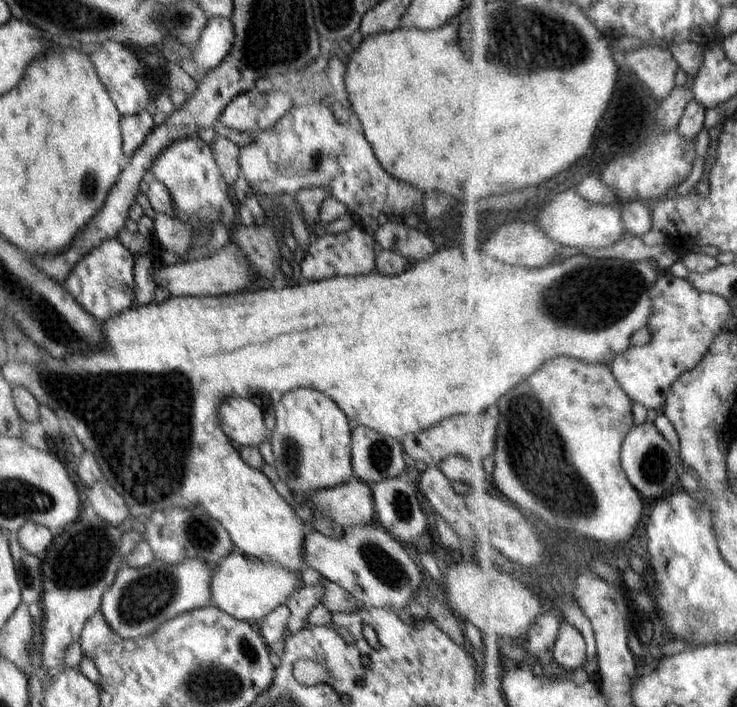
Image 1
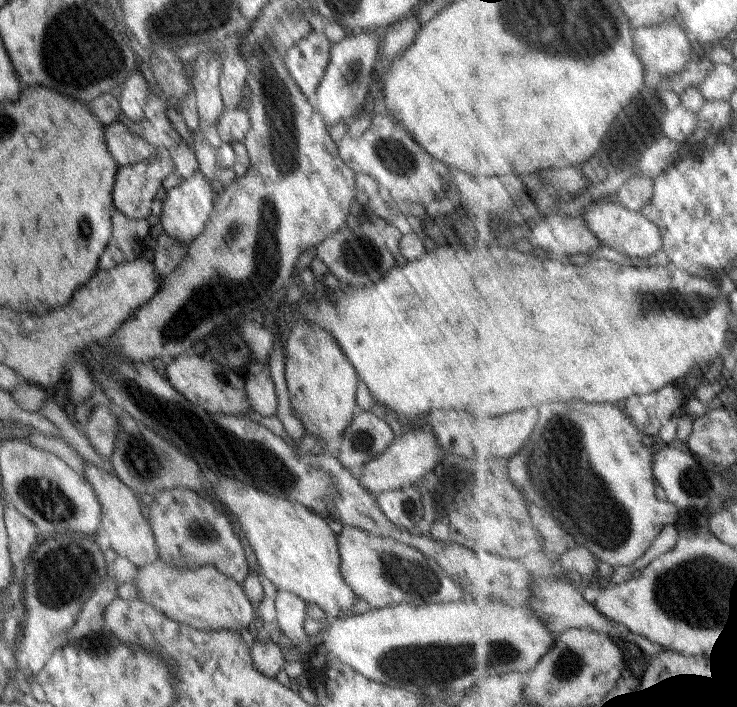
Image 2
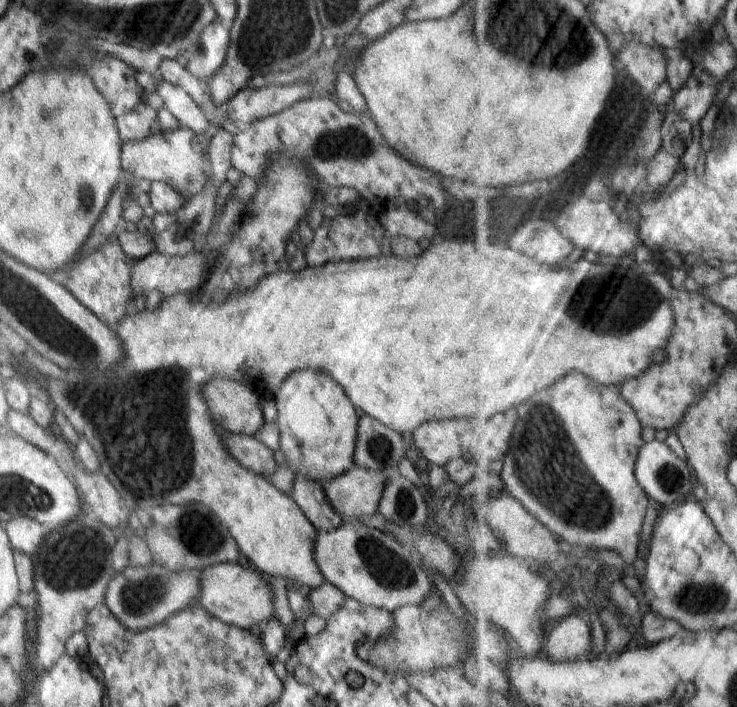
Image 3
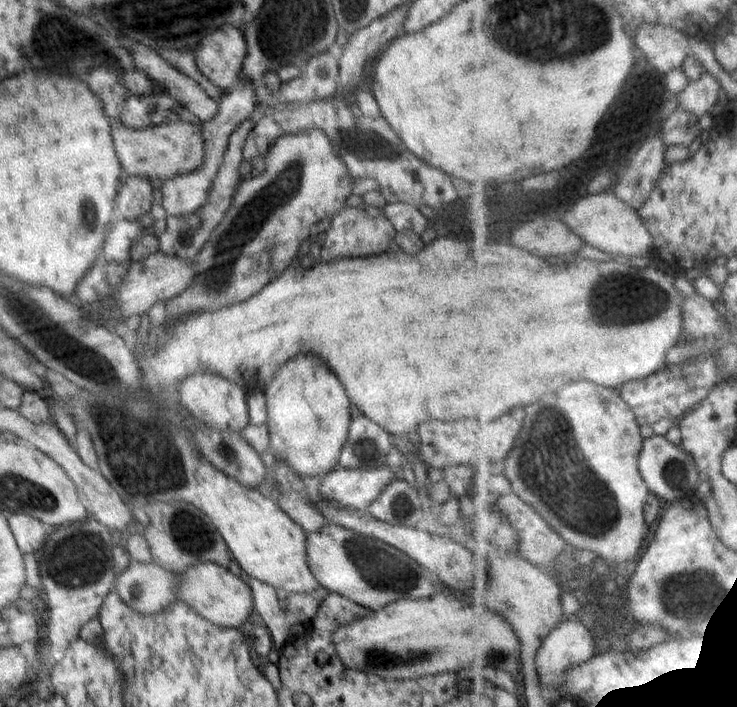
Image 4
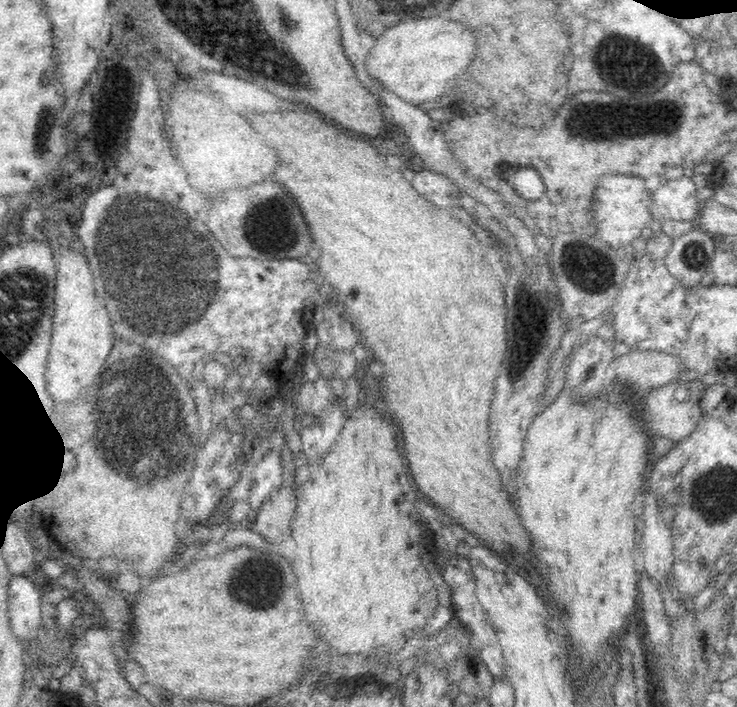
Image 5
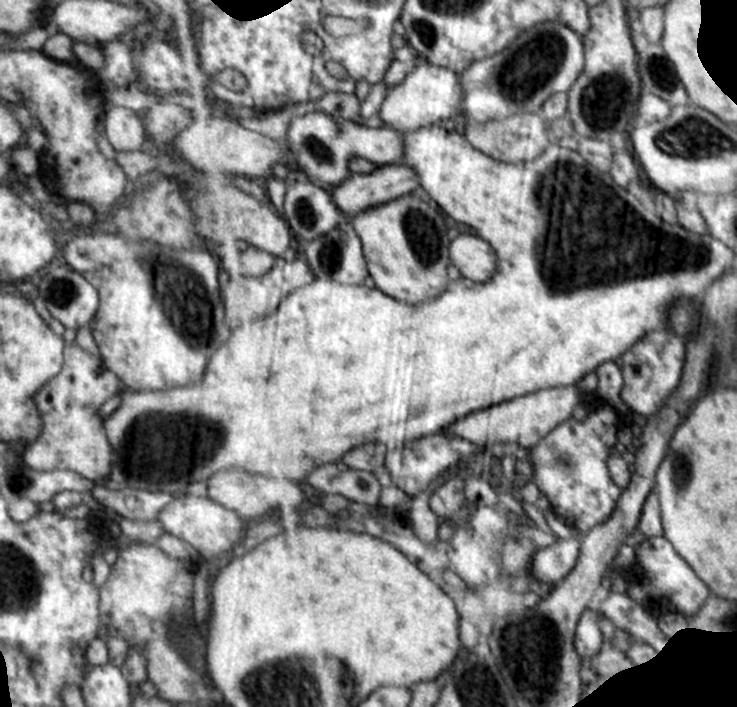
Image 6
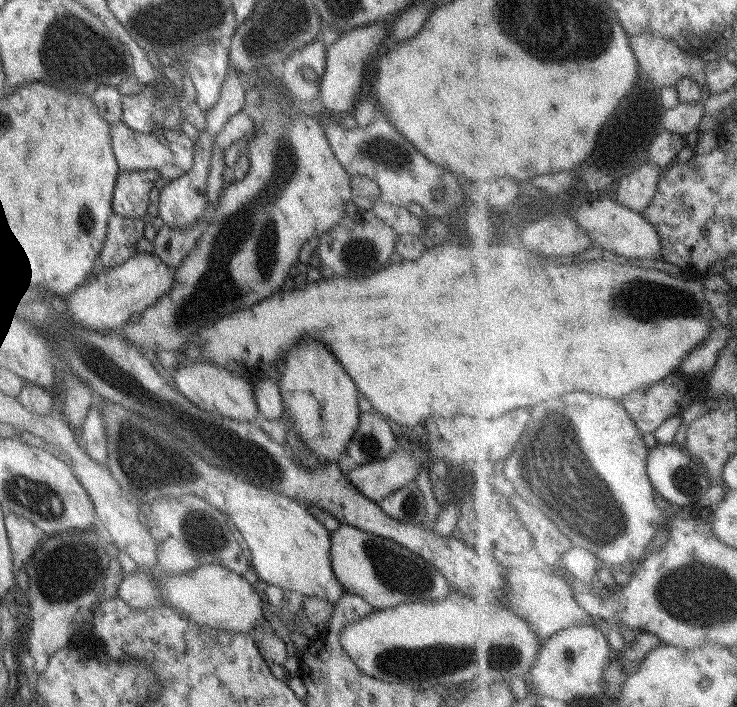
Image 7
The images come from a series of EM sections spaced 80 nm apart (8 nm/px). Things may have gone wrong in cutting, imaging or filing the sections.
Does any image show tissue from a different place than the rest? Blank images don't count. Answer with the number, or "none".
5

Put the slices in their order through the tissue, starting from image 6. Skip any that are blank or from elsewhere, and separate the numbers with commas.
6, 1, 3, 4, 7, 2

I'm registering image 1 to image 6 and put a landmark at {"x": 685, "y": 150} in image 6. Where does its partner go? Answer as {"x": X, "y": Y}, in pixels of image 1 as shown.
{"x": 22, "y": 489}

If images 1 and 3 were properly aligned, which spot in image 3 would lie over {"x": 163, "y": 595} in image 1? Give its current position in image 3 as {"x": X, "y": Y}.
{"x": 162, "y": 595}

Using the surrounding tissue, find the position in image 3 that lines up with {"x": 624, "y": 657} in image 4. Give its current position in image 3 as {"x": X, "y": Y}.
{"x": 629, "y": 656}

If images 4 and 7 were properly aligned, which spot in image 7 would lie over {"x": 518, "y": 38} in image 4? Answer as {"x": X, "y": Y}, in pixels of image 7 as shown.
{"x": 520, "y": 38}

